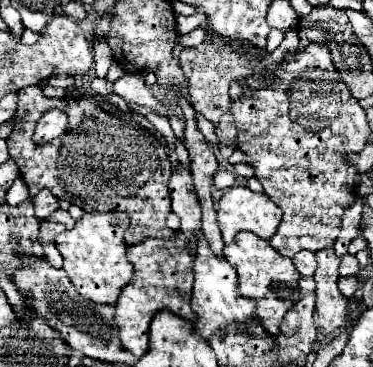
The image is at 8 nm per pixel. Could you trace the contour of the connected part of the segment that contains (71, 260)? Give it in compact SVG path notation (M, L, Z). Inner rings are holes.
M110 211L110 213L84 213L82 219L74 225L74 229L64 231L56 237L56 247L62 253L64 265L62 269L68 273L70 281L78 289L78 293L94 303L116 305L120 291L126 283L132 281L134 267L126 259L126 213Z

